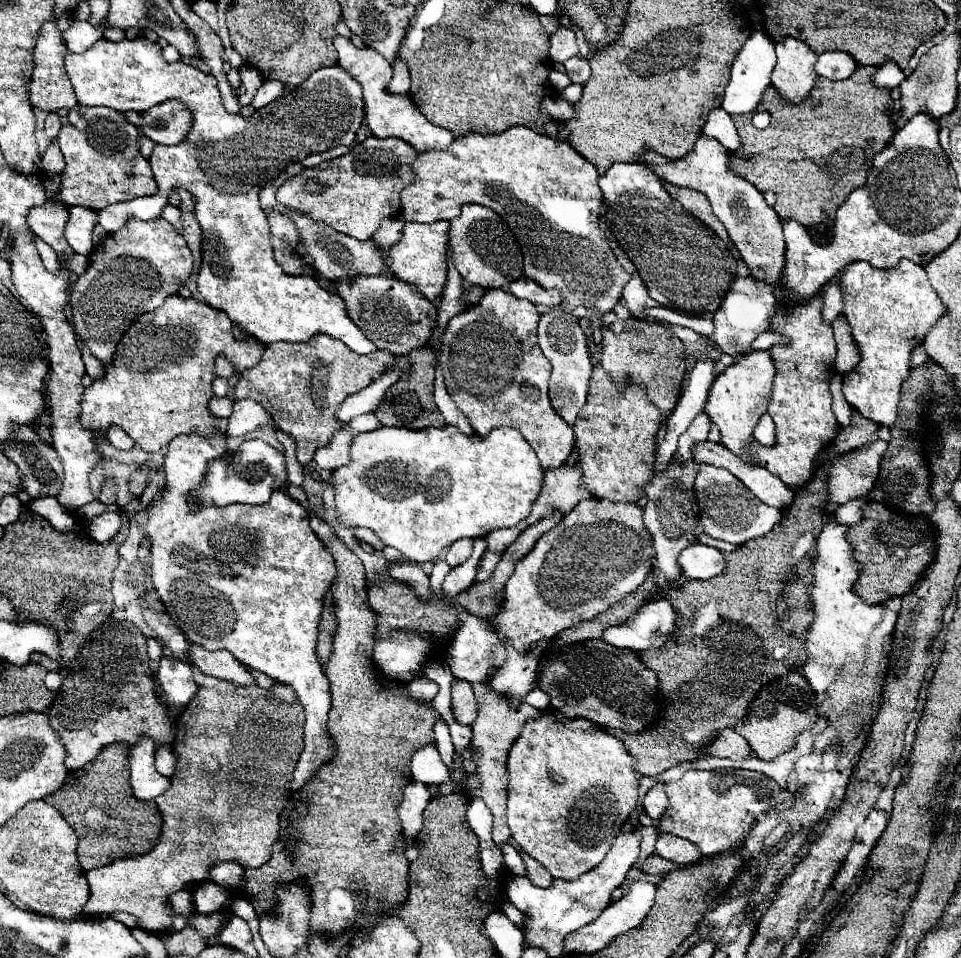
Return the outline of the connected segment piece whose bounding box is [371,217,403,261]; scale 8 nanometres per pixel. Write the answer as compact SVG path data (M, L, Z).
M383 219L383 223L379 225L379 229L375 231L375 235L371 237L371 241L375 243L375 247L381 251L383 259L389 259L389 249L399 243L399 239L403 237L403 219Z

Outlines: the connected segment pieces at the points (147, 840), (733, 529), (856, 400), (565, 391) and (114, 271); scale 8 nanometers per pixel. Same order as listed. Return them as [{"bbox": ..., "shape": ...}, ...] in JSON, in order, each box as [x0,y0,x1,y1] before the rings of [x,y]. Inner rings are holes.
[{"bbox":[63,743,161,871],"shape":[[[115,743],[115,747],[107,745],[107,751],[123,751],[123,755],[107,755],[107,759],[99,759],[97,755],[95,759],[95,767],[107,767],[107,775],[111,775],[111,791],[103,795],[103,803],[99,803],[99,807],[103,807],[103,811],[107,811],[107,807],[115,807],[115,811],[79,815],[79,807],[63,803],[63,811],[71,815],[71,827],[75,829],[75,835],[79,839],[77,859],[85,871],[113,863],[117,857],[141,855],[151,845],[155,845],[161,835],[161,815],[155,801],[139,801],[131,793],[129,775],[125,773],[125,765],[129,765],[127,763],[129,745],[125,743]],[[107,799],[111,799],[111,803],[107,803]]]},{"bbox":[695,465,781,545],"shape":[[[701,465],[695,477],[695,499],[697,499],[697,519],[699,525],[703,527],[703,533],[729,541],[733,545],[743,545],[751,539],[759,539],[767,535],[773,525],[781,521],[781,511],[775,507],[767,507],[765,503],[759,503],[743,483],[731,475],[727,469],[719,469],[713,465]]]},{"bbox":[841,259,945,427],"shape":[[[901,259],[897,263],[897,267],[893,267],[893,269],[875,269],[863,261],[851,263],[841,273],[841,289],[845,295],[843,315],[847,317],[847,321],[851,325],[851,335],[855,339],[855,343],[859,347],[859,355],[861,355],[861,361],[847,375],[843,375],[845,399],[863,417],[867,417],[883,427],[891,427],[897,417],[901,383],[905,381],[907,373],[911,371],[911,365],[909,365],[911,351],[915,349],[915,345],[919,347],[923,343],[929,327],[945,313],[945,305],[941,303],[935,289],[931,287],[925,269],[909,259]]]},{"bbox":[537,309,593,425],"shape":[[[555,309],[555,311],[541,315],[537,339],[539,339],[539,347],[541,347],[543,355],[553,365],[551,379],[549,379],[551,405],[569,425],[573,425],[579,409],[585,405],[587,383],[589,383],[591,367],[593,367],[591,359],[589,359],[589,351],[587,351],[587,337],[579,325],[579,319],[575,319],[571,313]]]},{"bbox":[71,217,193,367],"shape":[[[133,217],[107,237],[103,247],[93,251],[87,271],[71,291],[73,329],[105,367],[113,363],[117,343],[131,323],[139,315],[161,307],[165,297],[175,295],[193,271],[191,251],[183,235],[163,217],[153,221]]]}]

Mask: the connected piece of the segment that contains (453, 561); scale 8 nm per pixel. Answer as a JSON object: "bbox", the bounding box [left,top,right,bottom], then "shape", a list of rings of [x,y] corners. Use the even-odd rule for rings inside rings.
{"bbox":[445,539,473,567],"shape":[[[459,539],[459,541],[451,543],[451,547],[447,549],[445,561],[451,567],[457,567],[457,565],[461,565],[463,561],[467,561],[471,557],[471,551],[473,551],[473,539]]]}

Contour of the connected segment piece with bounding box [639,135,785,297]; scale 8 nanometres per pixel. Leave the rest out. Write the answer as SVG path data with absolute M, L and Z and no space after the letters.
M701 135L693 151L687 157L677 159L675 163L667 163L667 159L655 155L653 151L643 151L639 161L651 167L651 171L655 171L655 175L667 183L705 193L707 199L711 201L713 213L721 219L729 233L729 239L739 249L741 259L749 267L749 275L753 279L763 279L769 287L773 287L775 297L779 297L781 293L779 281L785 267L785 239L781 219L749 181L737 177L735 173L731 173L731 169L727 169L727 157L729 153L719 141Z

